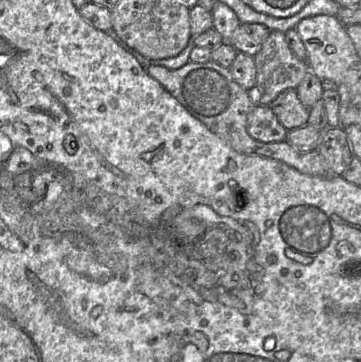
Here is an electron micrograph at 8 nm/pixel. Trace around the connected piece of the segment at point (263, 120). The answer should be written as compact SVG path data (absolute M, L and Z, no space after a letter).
M255 104L248 115L247 131L253 139L263 143L285 141L288 132L270 106L260 104Z

